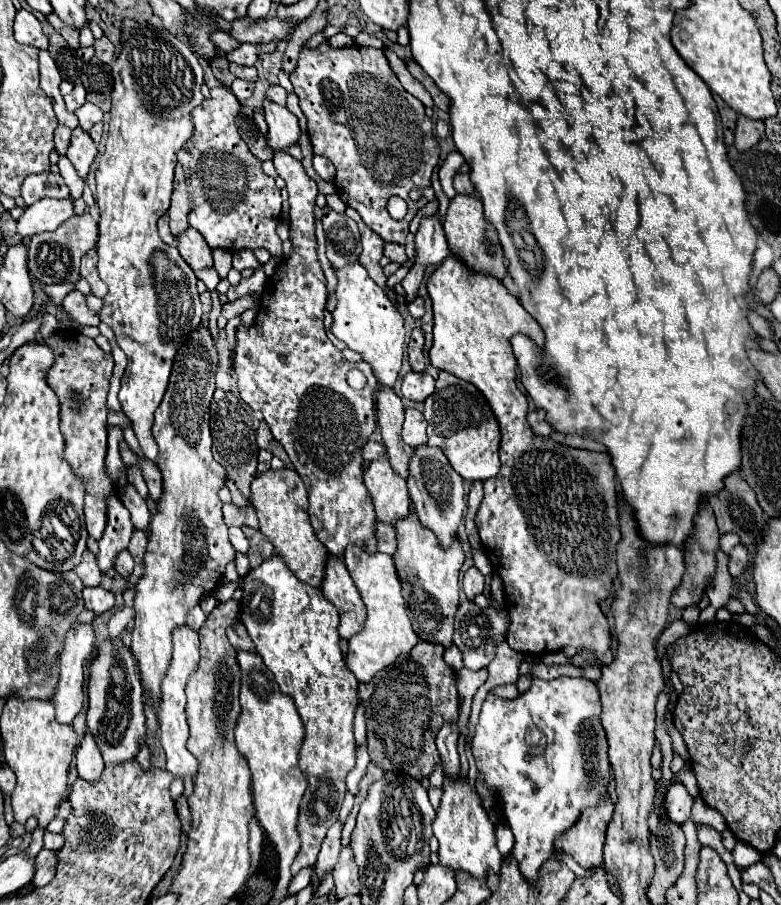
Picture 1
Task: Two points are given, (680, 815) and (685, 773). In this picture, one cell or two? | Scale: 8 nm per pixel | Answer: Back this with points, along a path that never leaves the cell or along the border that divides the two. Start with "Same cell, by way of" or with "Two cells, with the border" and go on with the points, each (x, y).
Two cells, with the border (667, 791), (670, 788), (670, 786), (672, 786), (672, 784), (680, 782), (680, 784), (683, 784), (687, 788), (689, 794), (695, 799)

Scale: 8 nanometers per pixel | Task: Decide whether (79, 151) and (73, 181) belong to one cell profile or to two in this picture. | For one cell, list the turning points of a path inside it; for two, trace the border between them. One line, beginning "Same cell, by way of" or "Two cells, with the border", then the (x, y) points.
Two cells, with the border (66, 155), (68, 157), (68, 160), (70, 160), (70, 162), (72, 163), (72, 166), (76, 169), (78, 176), (80, 176), (80, 178), (85, 179)

